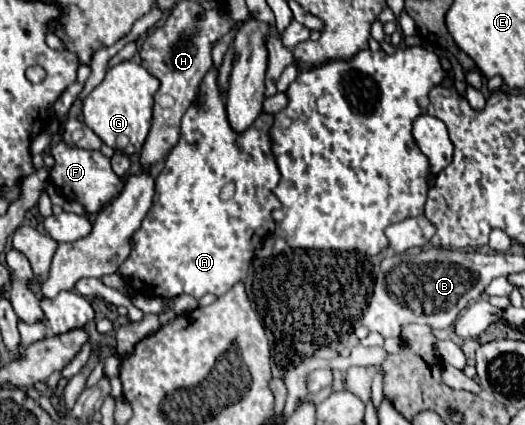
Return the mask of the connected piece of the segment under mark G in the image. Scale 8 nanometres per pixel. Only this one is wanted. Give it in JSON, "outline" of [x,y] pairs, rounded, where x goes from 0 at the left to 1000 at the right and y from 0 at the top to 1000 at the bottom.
{"outline":[[[232,144],[206,162],[198,191],[160,233],[160,289],[206,341],[240,365],[263,360],[282,322],[290,294],[290,242],[305,195],[270,153]]]}

